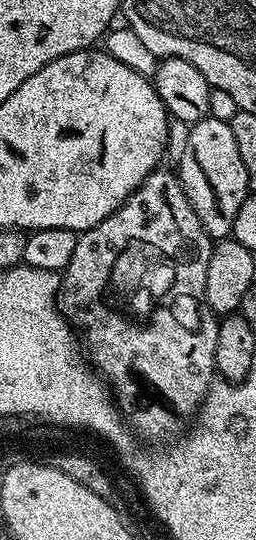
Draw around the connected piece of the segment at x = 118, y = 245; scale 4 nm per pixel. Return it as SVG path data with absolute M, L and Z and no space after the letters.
M158 168L150 172L143 180L143 184L139 184L137 191L115 213L78 237L75 252L71 256L71 264L67 264L67 268L61 274L59 309L79 335L92 369L111 387L115 395L115 405L121 411L126 423L134 431L137 429L149 442L172 443L186 433L187 423L201 409L201 403L204 402L205 395L209 393L209 388L215 381L217 327L213 324L208 326L204 316L201 315L207 284L207 264L211 260L215 242L203 228L199 216L195 216L195 208L191 208L176 173L172 169L165 169Z

